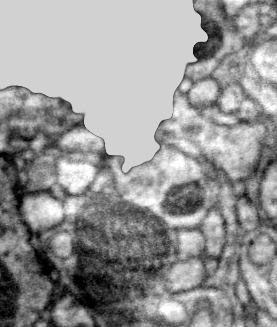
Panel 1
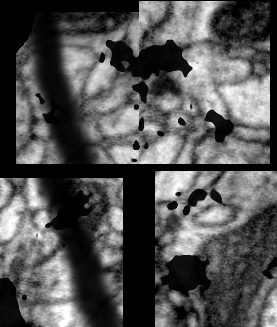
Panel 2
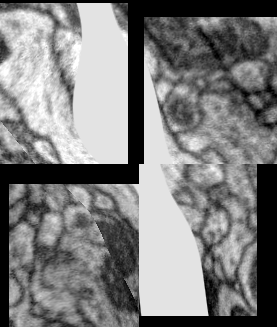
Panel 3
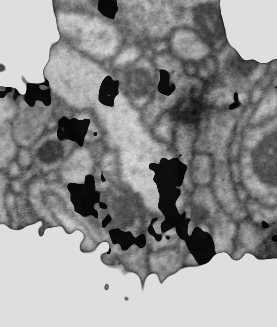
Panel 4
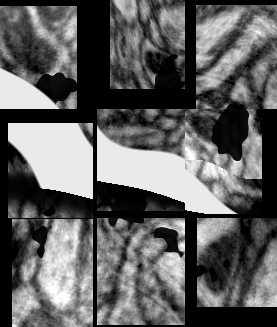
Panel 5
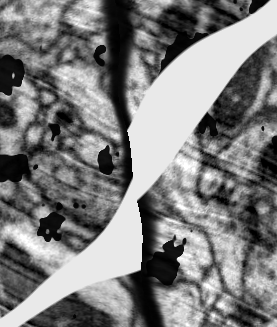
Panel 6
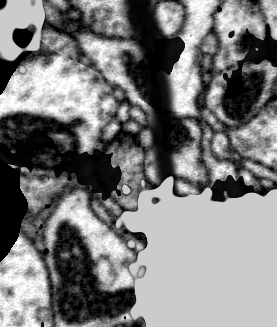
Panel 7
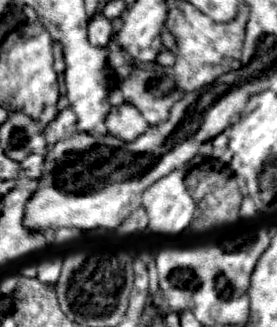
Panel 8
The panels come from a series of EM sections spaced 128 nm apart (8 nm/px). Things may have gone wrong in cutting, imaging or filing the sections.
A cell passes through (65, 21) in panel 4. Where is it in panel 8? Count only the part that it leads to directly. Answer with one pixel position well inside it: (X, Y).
(139, 32)

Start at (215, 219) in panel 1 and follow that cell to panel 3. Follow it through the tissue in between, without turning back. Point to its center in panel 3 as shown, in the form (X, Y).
(217, 226)

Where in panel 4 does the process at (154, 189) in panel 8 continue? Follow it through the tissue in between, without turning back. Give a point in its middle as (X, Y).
(76, 171)

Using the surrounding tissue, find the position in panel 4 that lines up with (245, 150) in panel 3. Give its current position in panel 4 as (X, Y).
(203, 128)

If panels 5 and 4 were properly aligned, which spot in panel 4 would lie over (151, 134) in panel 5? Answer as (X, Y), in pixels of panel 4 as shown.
(126, 154)

